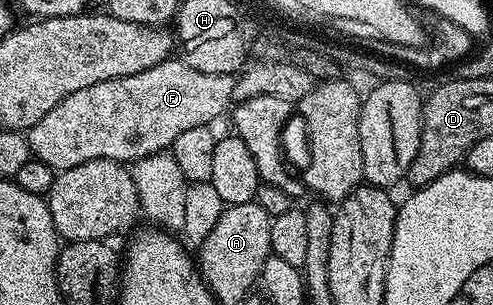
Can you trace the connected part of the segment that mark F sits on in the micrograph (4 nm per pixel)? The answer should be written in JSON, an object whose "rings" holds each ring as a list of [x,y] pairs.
{"rings":[[[169,57],[142,73],[98,81],[98,85],[86,85],[86,89],[78,89],[78,93],[70,93],[58,101],[58,105],[54,105],[54,109],[50,109],[42,121],[27,128],[29,152],[57,173],[91,159],[113,159],[116,163],[131,165],[142,157],[167,152],[175,139],[187,130],[207,128],[214,124],[212,122],[224,110],[224,114],[229,110],[236,80],[236,75],[198,73],[198,69],[190,69],[183,59]]]}

